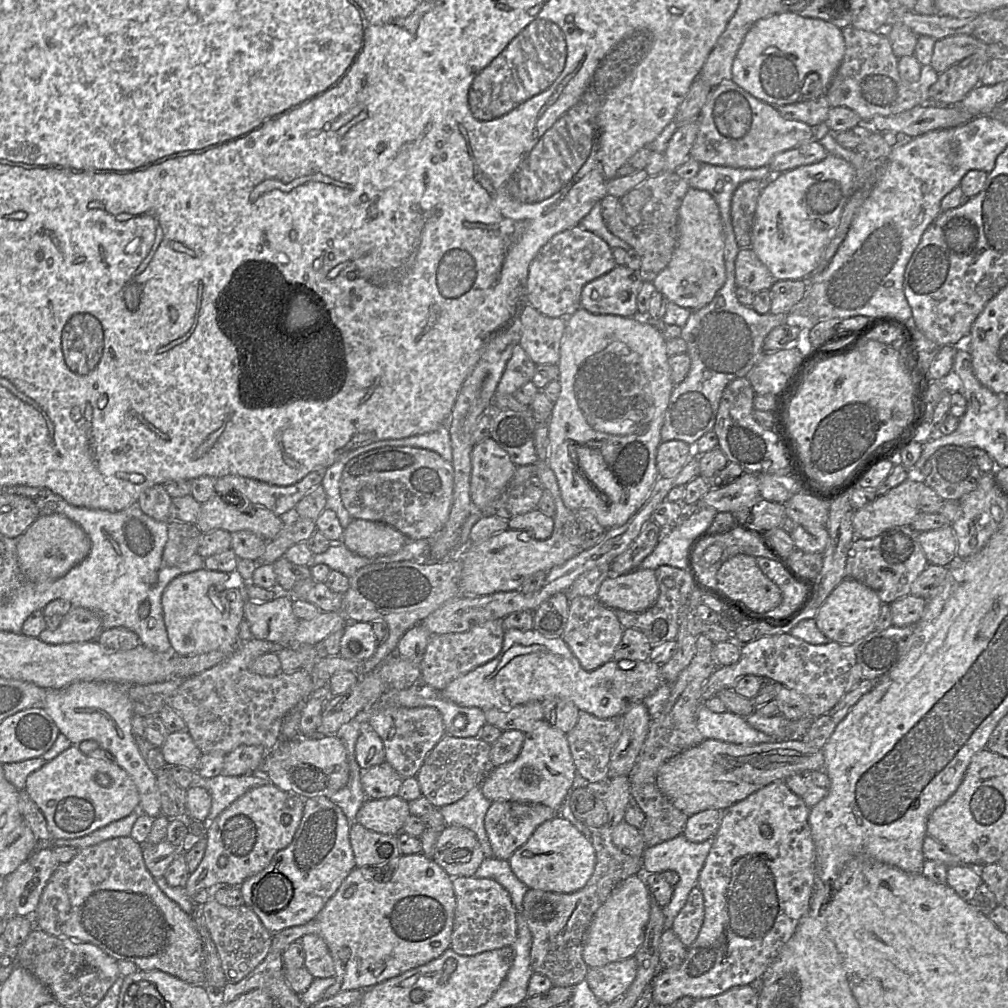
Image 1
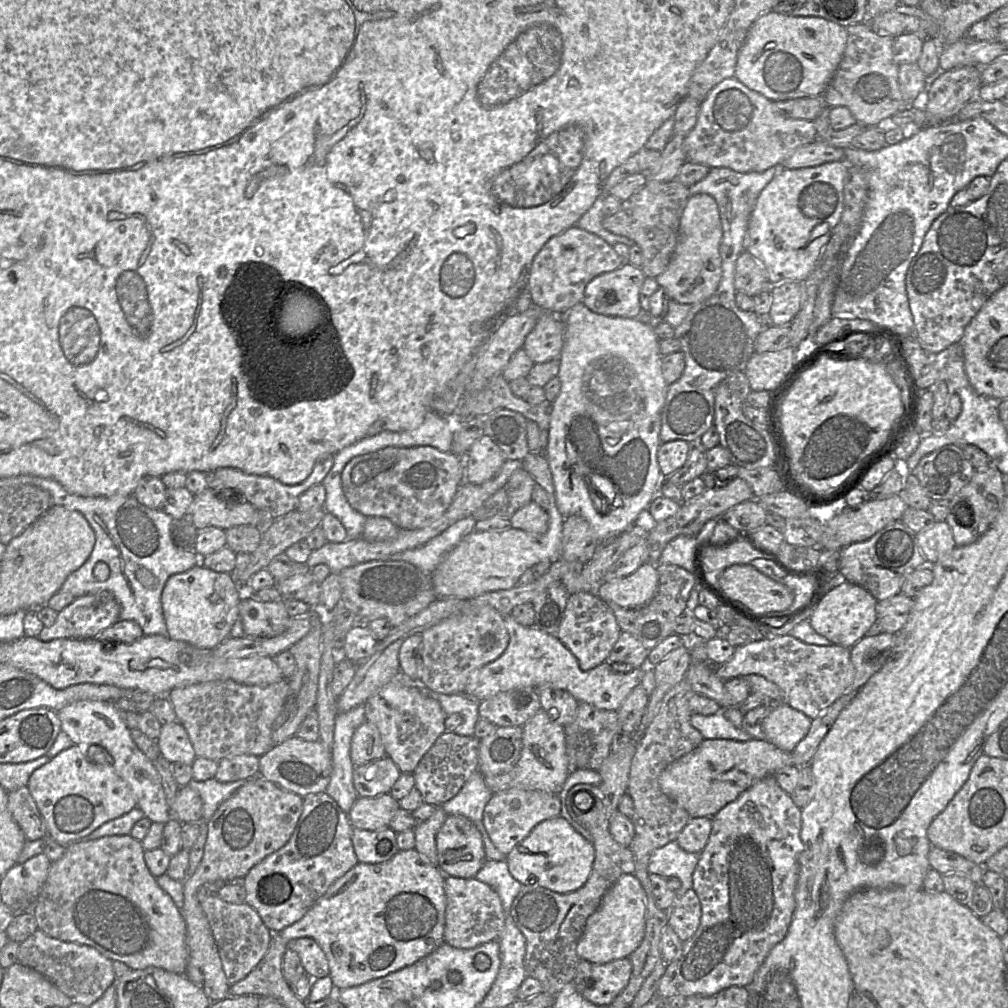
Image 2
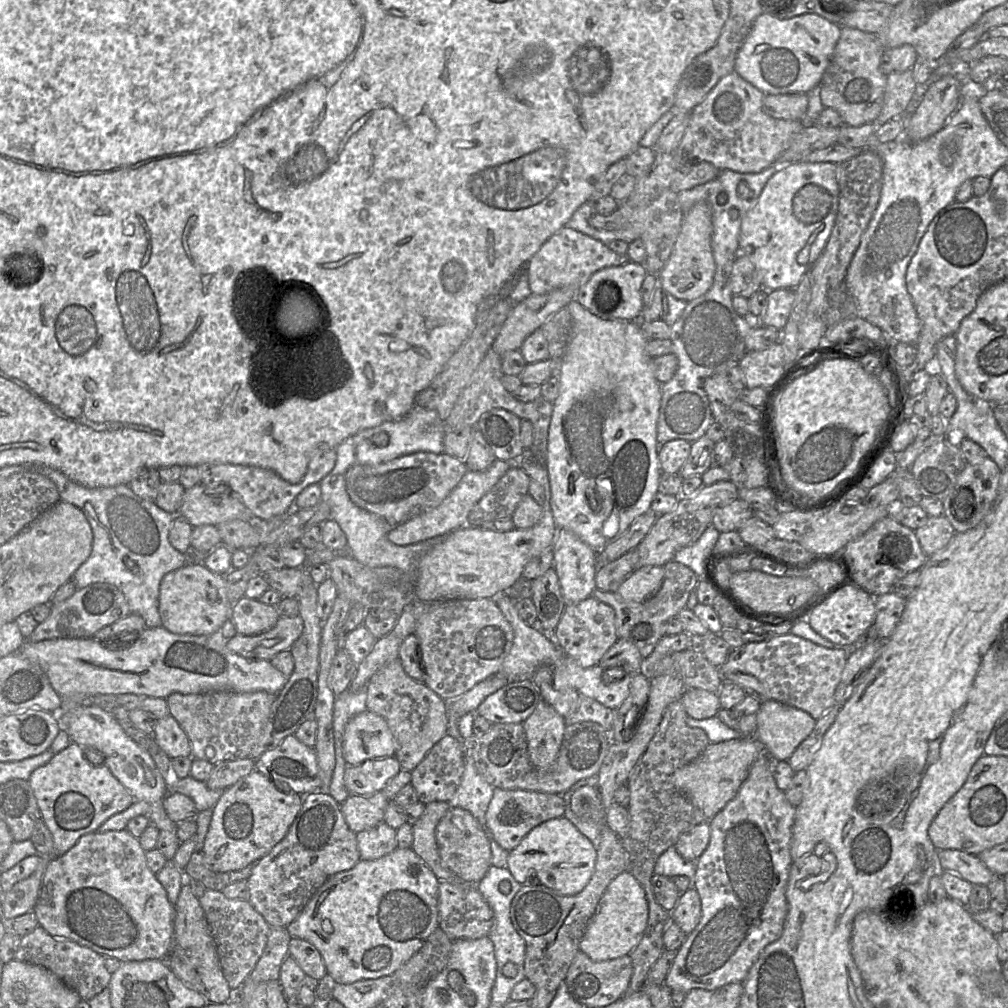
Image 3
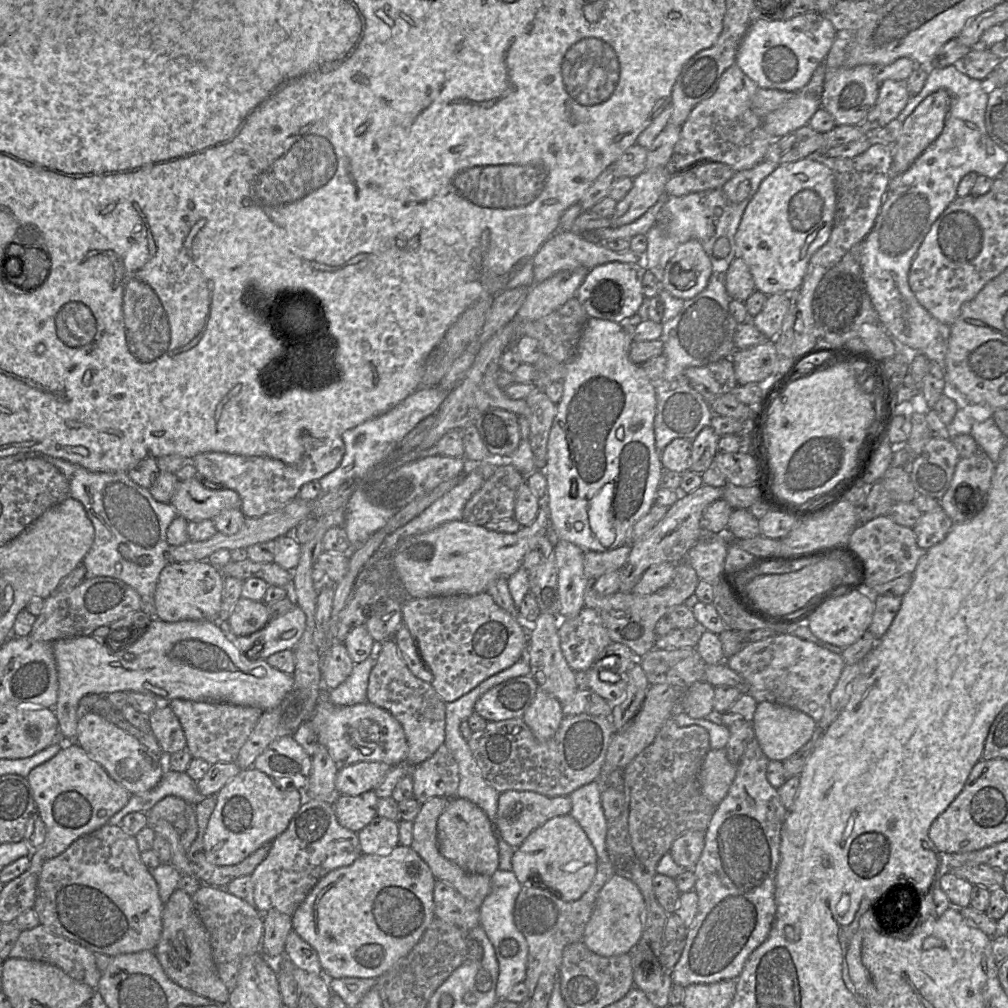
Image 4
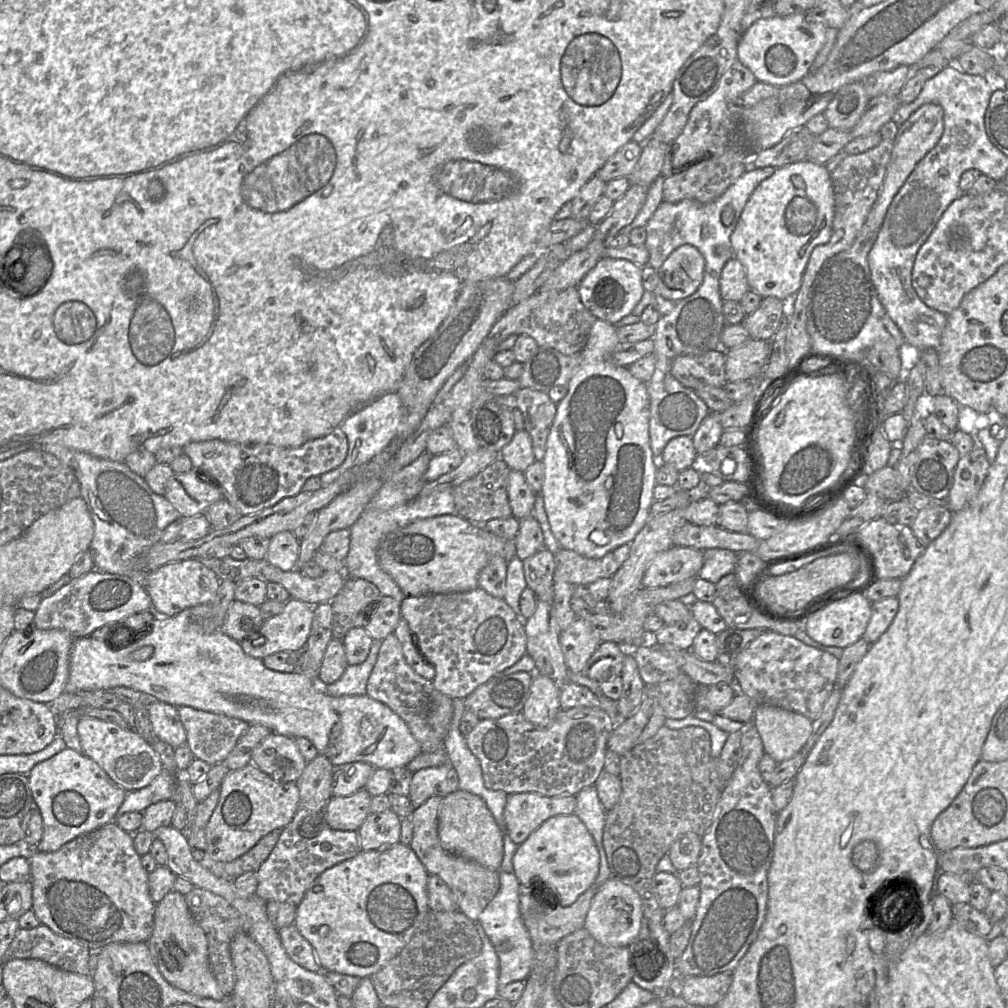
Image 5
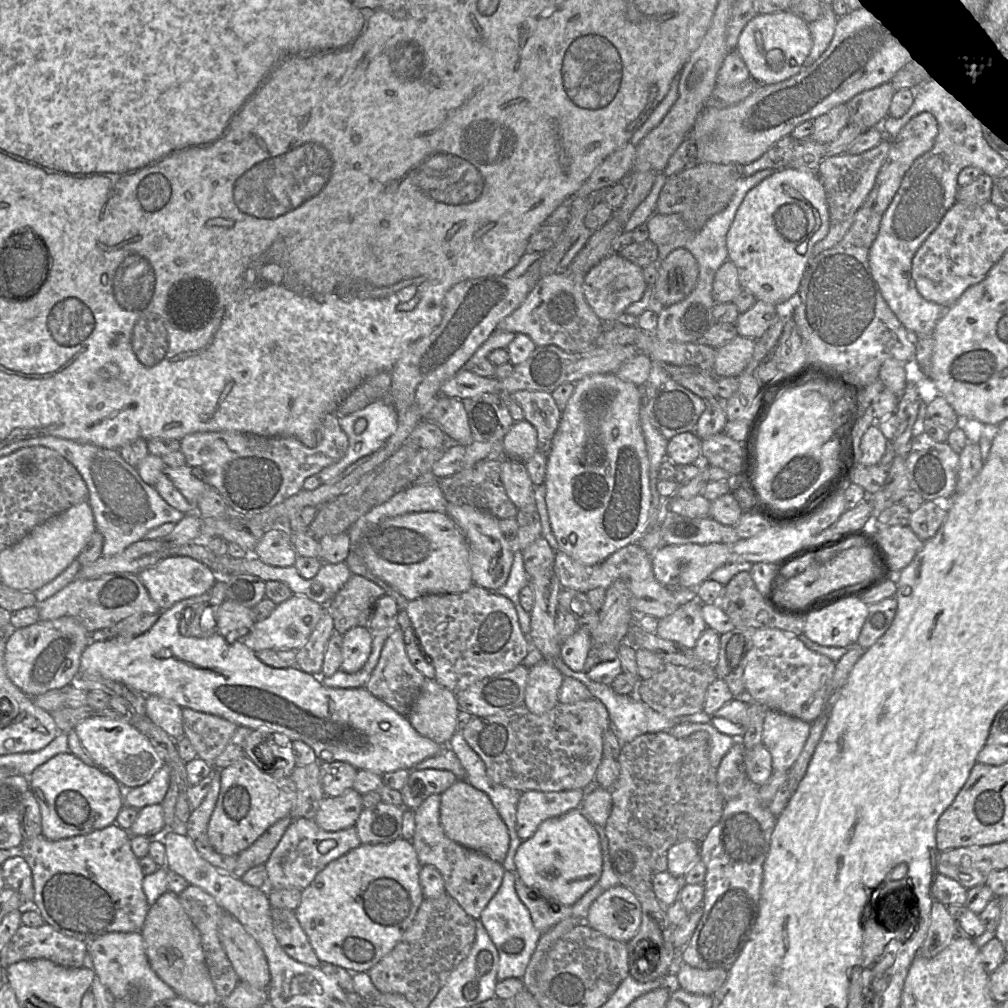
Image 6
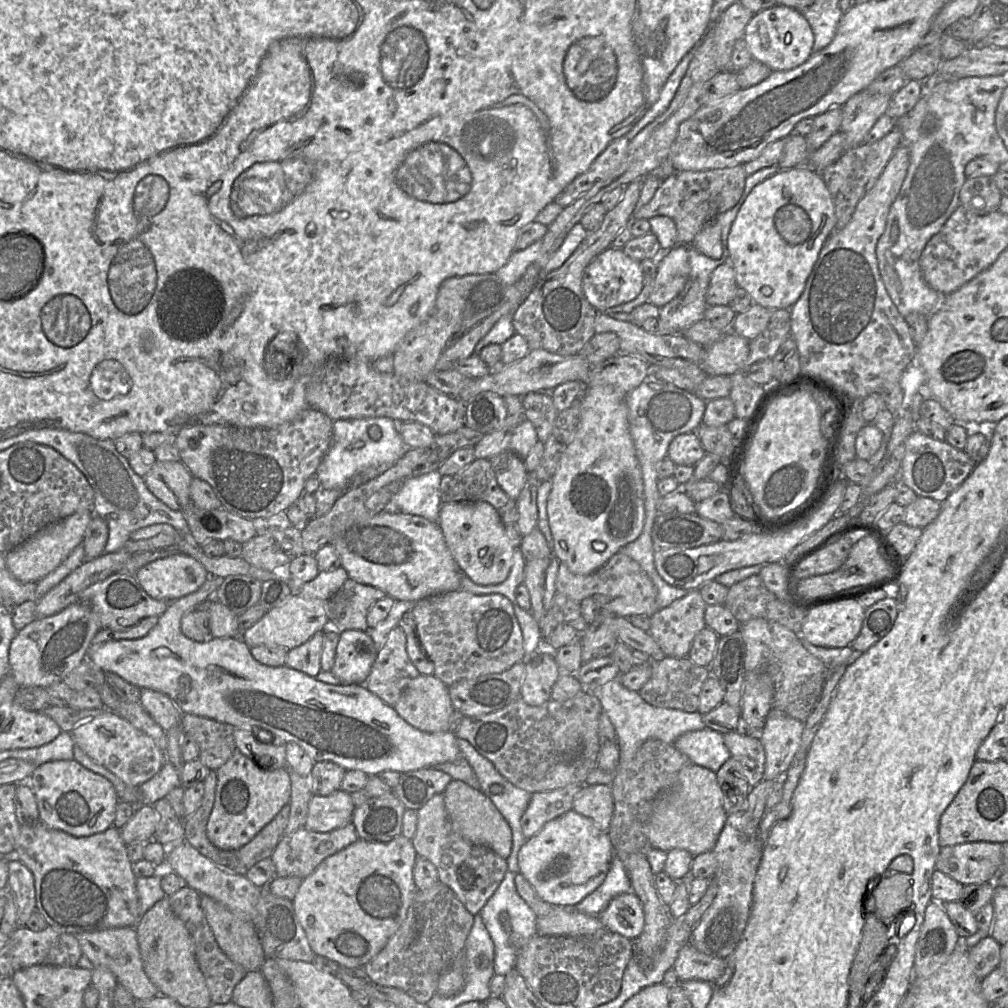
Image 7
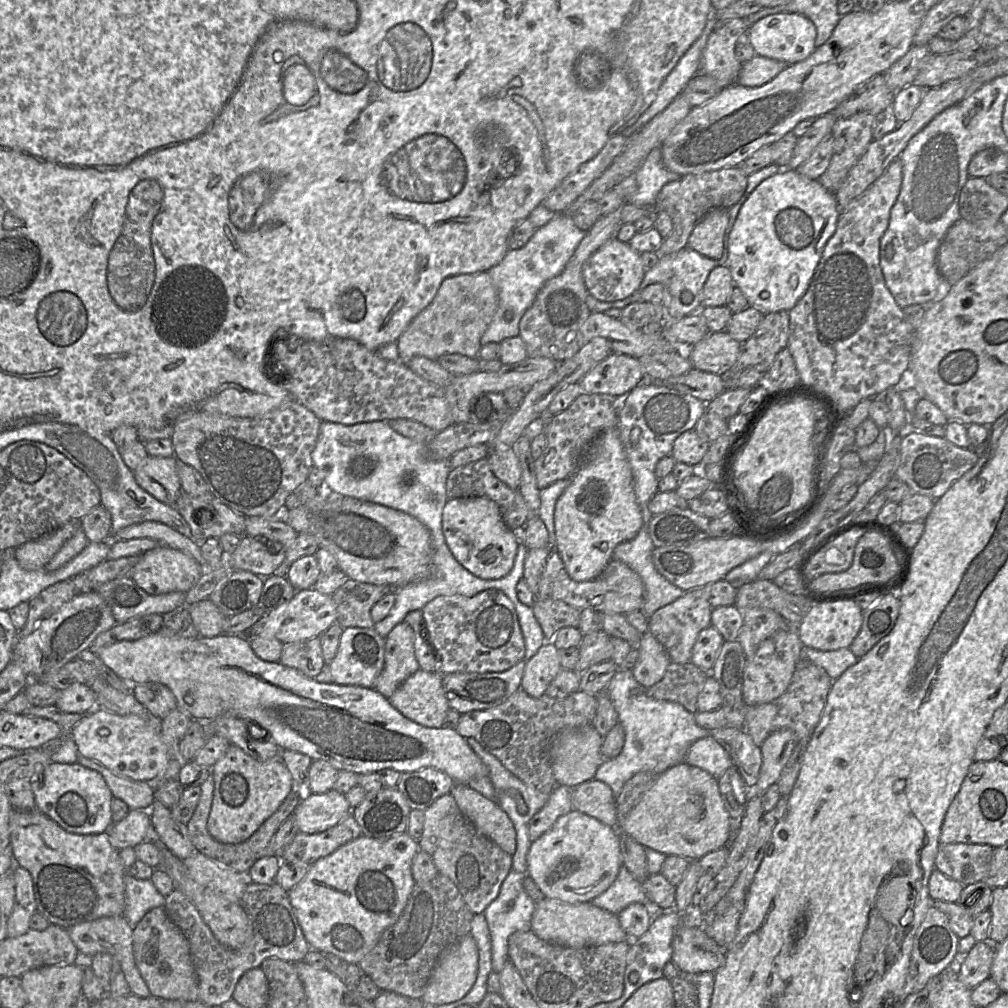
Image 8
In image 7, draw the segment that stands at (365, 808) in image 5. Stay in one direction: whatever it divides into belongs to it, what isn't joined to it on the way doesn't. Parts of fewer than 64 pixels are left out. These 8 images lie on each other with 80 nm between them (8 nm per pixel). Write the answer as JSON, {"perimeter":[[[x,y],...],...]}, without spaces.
{"perimeter":[[[343,790],[328,796],[313,795],[304,826],[315,832],[330,832],[351,822],[355,808],[351,794]]]}

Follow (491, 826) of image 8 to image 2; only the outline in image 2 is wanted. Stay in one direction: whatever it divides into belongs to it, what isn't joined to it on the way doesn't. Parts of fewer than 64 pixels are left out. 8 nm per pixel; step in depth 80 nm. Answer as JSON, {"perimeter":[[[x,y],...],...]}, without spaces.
{"perimeter":[[[449,815],[436,837],[438,867],[445,876],[475,878],[486,861],[482,835],[462,815]]]}

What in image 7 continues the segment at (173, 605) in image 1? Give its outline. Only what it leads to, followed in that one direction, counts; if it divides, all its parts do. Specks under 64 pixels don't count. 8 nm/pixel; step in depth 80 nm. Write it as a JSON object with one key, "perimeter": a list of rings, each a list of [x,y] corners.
{"perimeter":[[[184,553],[157,559],[135,573],[150,597],[169,603],[197,591],[209,576],[197,560]]]}

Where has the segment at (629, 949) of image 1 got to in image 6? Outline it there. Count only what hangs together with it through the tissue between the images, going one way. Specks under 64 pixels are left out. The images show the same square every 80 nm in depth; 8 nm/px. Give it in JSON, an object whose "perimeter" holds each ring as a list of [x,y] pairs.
{"perimeter":[[[618,884],[592,903],[585,923],[608,938],[627,943],[637,934],[641,920],[639,900],[629,888]]]}

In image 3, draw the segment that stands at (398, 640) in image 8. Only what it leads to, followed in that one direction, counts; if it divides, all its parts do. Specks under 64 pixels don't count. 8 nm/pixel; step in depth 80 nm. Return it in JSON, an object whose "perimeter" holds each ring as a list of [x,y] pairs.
{"perimeter":[[[399,658],[385,664],[366,686],[367,710],[382,716],[397,743],[395,757],[403,770],[412,772],[433,746],[448,734],[447,703],[424,682],[411,678]]]}

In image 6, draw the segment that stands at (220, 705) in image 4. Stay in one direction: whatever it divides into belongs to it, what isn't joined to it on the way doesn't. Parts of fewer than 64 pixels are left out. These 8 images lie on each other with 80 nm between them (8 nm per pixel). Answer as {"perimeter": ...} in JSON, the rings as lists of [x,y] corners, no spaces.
{"perimeter":[[[182,708],[184,734],[197,752],[197,757],[213,763],[222,753],[238,725],[223,717],[210,713]]]}

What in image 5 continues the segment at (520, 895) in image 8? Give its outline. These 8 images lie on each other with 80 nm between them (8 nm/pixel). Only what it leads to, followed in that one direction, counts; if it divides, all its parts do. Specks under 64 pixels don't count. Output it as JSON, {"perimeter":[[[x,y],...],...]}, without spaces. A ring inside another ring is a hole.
{"perimeter":[[[499,871],[499,882],[500,887],[498,892],[487,904],[487,906],[480,913],[477,919],[477,921],[481,924],[485,934],[491,941],[499,959],[498,989],[499,987],[504,987],[505,985],[514,981],[525,981],[531,972],[534,960],[534,952],[532,948],[531,938],[522,921],[519,909],[518,887],[520,883],[514,873],[504,871]],[[503,941],[509,941],[511,944],[511,950],[507,953],[503,953],[500,951],[499,946]]]}

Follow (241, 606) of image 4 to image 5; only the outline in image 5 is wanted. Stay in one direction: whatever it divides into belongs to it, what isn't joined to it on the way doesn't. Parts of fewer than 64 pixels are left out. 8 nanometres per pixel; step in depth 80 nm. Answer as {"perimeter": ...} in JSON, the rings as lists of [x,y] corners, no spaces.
{"perimeter":[[[234,600],[228,608],[222,631],[240,642],[256,632],[264,621],[259,606]]]}

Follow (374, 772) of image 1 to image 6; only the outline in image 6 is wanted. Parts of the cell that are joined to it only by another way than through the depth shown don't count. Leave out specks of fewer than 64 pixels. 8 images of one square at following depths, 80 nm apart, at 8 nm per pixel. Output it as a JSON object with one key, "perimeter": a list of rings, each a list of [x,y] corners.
{"perimeter":[[[347,762],[320,764],[320,782],[325,796],[341,796],[353,788],[358,770]]]}

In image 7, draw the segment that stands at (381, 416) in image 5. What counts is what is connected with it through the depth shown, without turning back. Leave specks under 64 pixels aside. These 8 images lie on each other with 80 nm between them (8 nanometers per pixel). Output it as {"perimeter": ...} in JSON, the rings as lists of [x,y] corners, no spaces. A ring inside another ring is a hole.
{"perimeter":[[[387,417],[345,419],[333,421],[333,439],[330,448],[316,470],[320,486],[327,490],[346,490],[358,486],[392,467],[408,450],[398,433],[398,423]],[[371,427],[378,427],[380,437],[374,440],[369,435]]]}

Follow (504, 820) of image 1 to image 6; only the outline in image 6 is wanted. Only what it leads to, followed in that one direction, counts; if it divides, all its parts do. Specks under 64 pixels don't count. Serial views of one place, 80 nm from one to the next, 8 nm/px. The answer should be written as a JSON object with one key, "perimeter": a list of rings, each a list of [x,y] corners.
{"perimeter":[[[586,789],[521,792],[516,810],[516,831],[519,838],[524,841],[533,836],[546,819],[579,809],[585,793]]]}

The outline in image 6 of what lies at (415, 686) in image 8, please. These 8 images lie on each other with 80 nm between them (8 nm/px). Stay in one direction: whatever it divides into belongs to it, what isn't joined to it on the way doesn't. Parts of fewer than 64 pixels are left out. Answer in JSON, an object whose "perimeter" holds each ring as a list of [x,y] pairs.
{"perimeter":[[[426,678],[407,718],[420,735],[447,745],[457,731],[459,710],[455,693]]]}

